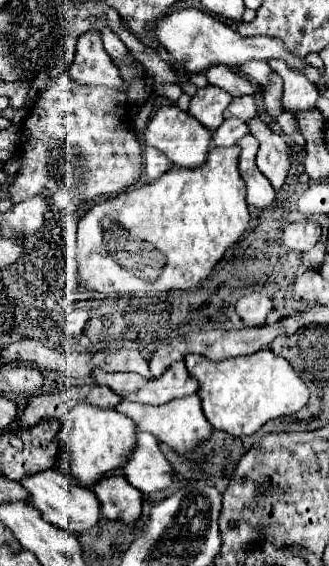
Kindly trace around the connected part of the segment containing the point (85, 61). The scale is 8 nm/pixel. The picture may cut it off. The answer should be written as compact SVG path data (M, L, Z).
M85 32L79 38L77 54L73 64L69 66L69 72L79 84L87 86L103 84L119 88L123 84L117 66L111 62L109 54L105 54L99 32Z

